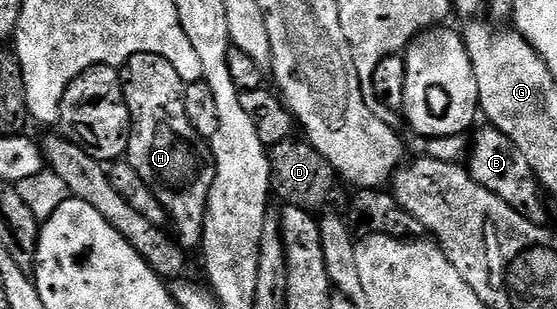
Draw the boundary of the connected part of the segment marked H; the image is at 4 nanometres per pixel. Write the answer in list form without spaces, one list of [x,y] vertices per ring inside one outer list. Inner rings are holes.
[[[133,54],[133,58],[121,65],[119,77],[131,115],[131,143],[127,145],[126,163],[131,164],[137,174],[141,174],[145,186],[153,190],[157,202],[161,202],[161,206],[167,211],[168,221],[172,225],[175,223],[174,235],[180,246],[184,250],[198,249],[203,242],[209,190],[215,177],[215,162],[211,158],[208,141],[199,136],[197,130],[193,130],[193,122],[189,122],[189,114],[185,114],[184,82],[177,70],[173,70],[173,65],[157,54]]]

